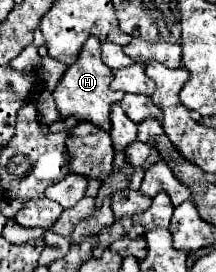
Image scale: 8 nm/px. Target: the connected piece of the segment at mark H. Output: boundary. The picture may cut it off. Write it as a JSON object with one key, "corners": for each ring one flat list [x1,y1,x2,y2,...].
{"corners":[[89,37,81,49,77,61,67,67,61,83,53,91,55,107,61,113,61,117,75,117,79,121,87,121,87,123,93,123,93,125,109,131,111,129,109,109,113,103,119,103,125,95,121,91,111,91,111,87,109,87,111,79,113,79,113,71,101,61,101,41]]}

